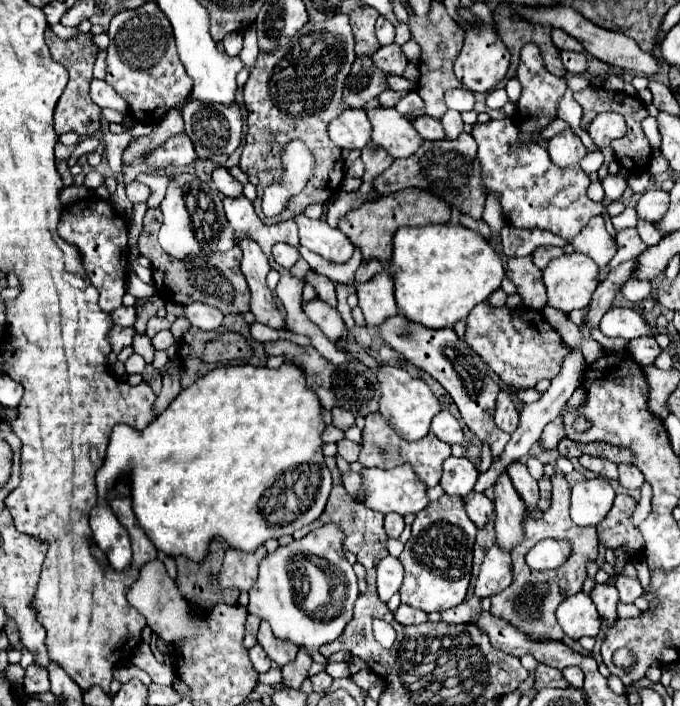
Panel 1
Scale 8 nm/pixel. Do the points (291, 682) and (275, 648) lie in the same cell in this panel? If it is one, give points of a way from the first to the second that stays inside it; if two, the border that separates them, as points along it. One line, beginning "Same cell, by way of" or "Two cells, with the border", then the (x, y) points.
Two cells, with the border (281, 667), (286, 666), (286, 664), (289, 664), (290, 662), (293, 662), (301, 649)

